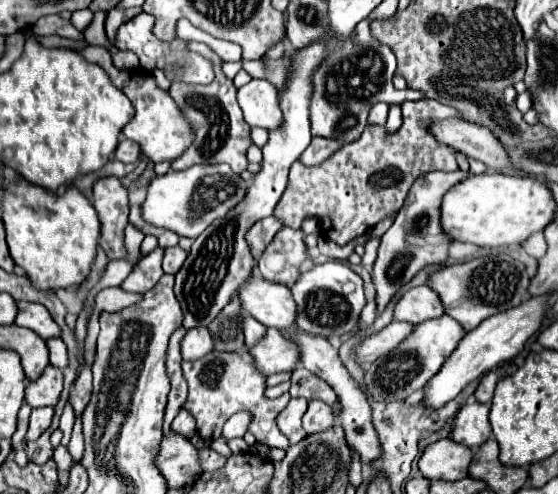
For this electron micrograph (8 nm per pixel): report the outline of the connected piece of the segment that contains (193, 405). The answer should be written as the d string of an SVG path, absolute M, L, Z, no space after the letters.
M212 351L206 357L198 361L182 361L184 379L188 381L188 399L182 405L194 419L196 419L196 431L204 441L212 441L220 437L222 425L228 421L230 415L236 411L250 411L254 415L248 431L252 431L258 443L278 449L288 449L290 441L282 435L282 431L276 425L278 413L288 405L290 395L284 393L278 399L266 399L266 375L262 375L248 351L240 353L220 353Z

